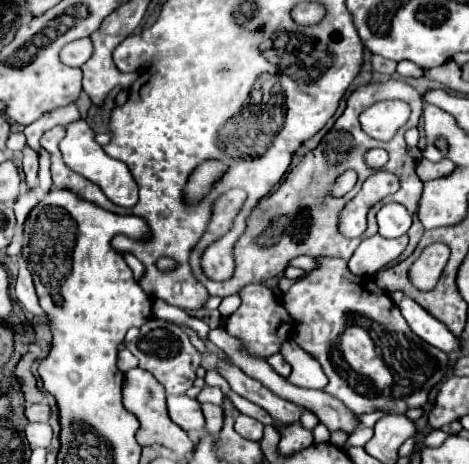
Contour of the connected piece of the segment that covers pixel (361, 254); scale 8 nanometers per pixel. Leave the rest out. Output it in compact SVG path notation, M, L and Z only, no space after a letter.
M375 234L357 246L355 254L347 262L349 270L357 276L373 276L377 270L393 262L405 250L405 246L407 246L407 236L387 240Z

